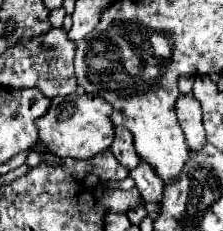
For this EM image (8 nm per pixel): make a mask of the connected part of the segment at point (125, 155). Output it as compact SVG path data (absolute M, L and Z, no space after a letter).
M121 126L115 128L115 142L111 144L111 152L119 160L119 164L125 166L127 170L133 170L139 164L139 160L141 160L137 156L137 152L135 152L131 132L125 130L125 128L121 128Z

